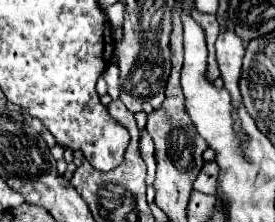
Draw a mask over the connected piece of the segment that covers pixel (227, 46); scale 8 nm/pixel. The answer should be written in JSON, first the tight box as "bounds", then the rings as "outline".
{"bounds":[216,30,242,106],"outline":[[[224,30],[216,40],[216,58],[220,66],[220,74],[224,78],[224,88],[230,92],[234,106],[240,106],[238,96],[238,76],[242,68],[242,40],[234,34],[234,30]]]}

